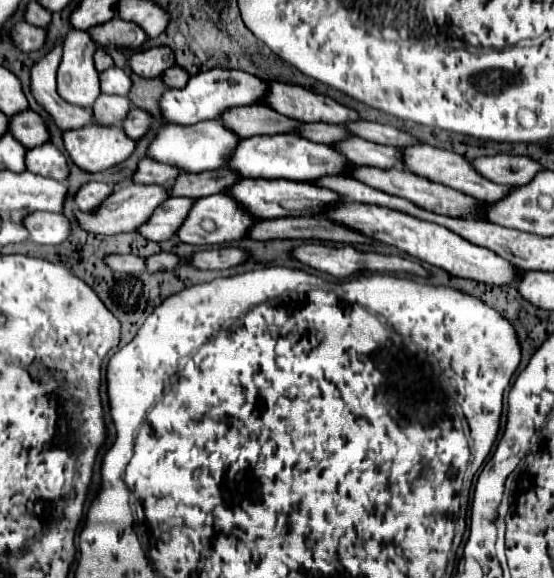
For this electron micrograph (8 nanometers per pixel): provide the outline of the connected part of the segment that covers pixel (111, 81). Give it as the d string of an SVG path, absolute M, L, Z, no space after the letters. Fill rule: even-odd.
M115 66L101 72L99 80L101 80L101 94L127 96L127 92L131 88L131 78L125 74L125 70L115 68Z

